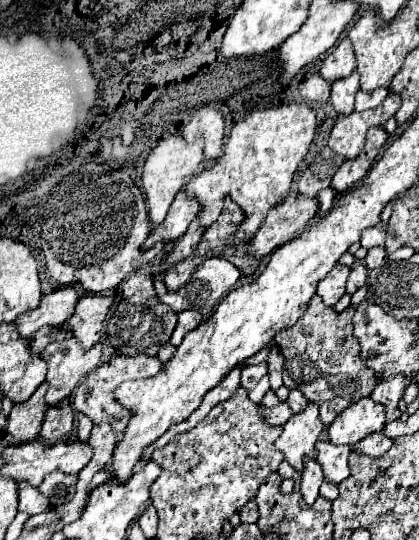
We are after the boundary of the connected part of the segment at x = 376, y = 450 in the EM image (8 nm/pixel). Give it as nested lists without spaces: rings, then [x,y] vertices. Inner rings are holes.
[[[376,431],[372,437],[366,437],[364,441],[360,441],[356,447],[350,449],[358,449],[362,453],[368,453],[372,457],[380,457],[386,453],[386,449],[392,445],[392,439],[384,435],[384,431]]]

